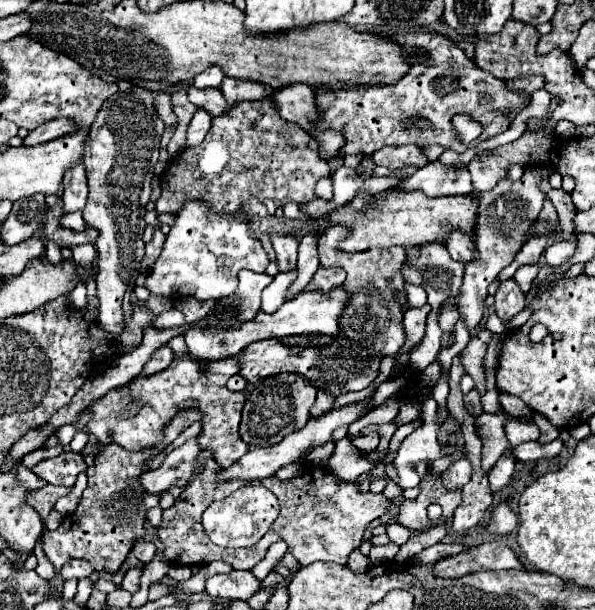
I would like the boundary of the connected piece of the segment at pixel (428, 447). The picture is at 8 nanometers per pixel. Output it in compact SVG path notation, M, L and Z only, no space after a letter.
M426 399L422 403L422 419L424 425L420 429L416 429L414 433L410 433L398 451L396 457L396 469L398 469L398 485L404 489L416 487L420 483L420 477L414 469L416 463L420 463L422 459L432 459L432 455L438 455L438 459L445 455L453 454L456 451L454 446L447 449L440 449L438 441L436 441L436 433L440 429L438 419L438 405L434 399Z

